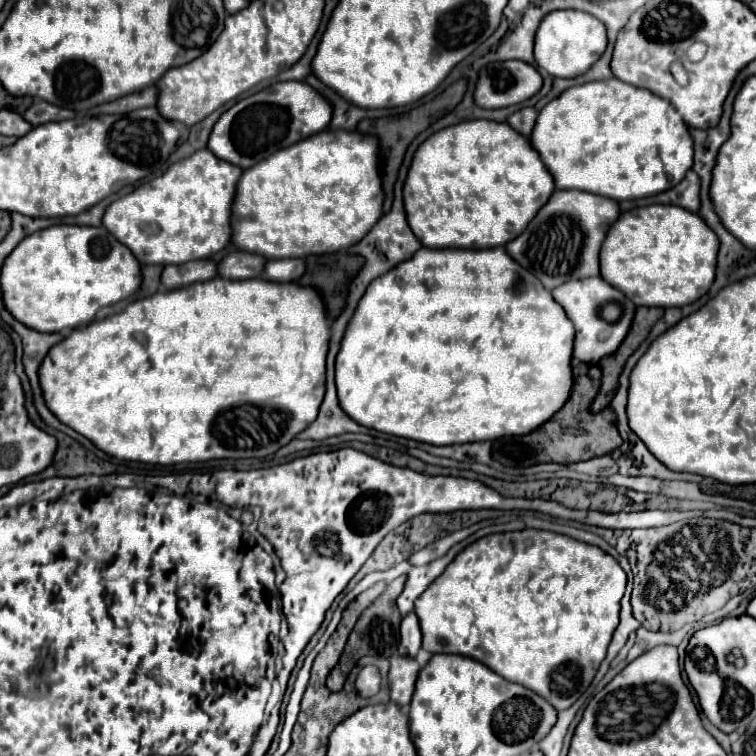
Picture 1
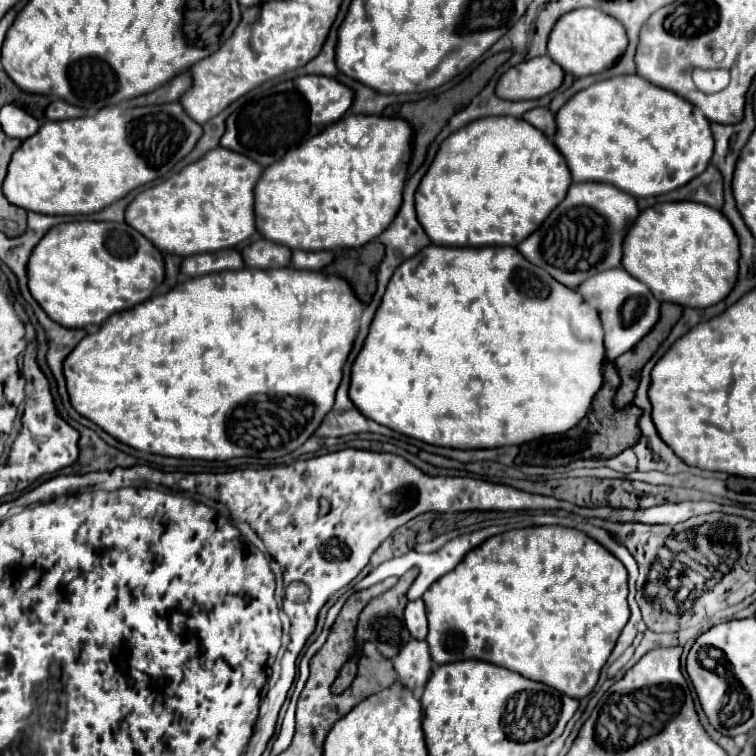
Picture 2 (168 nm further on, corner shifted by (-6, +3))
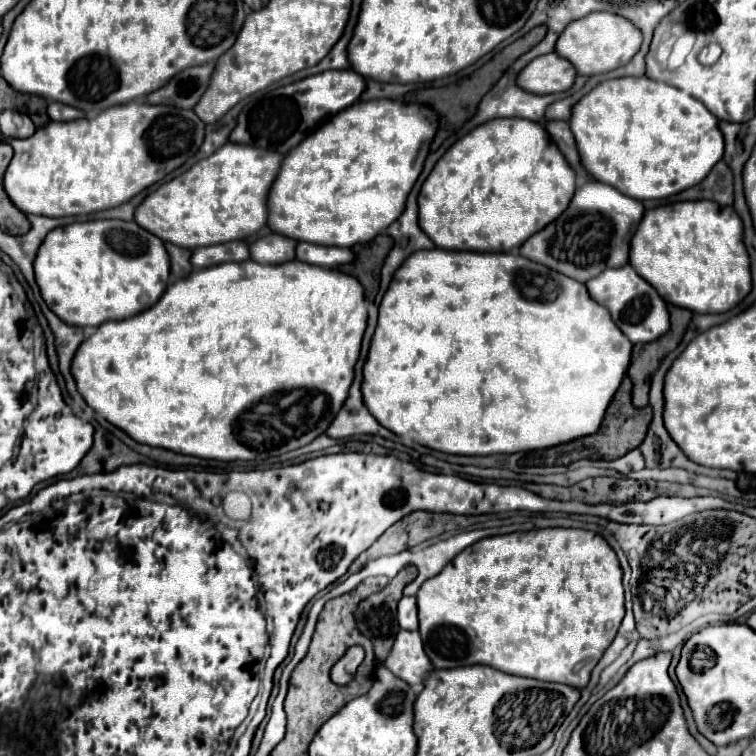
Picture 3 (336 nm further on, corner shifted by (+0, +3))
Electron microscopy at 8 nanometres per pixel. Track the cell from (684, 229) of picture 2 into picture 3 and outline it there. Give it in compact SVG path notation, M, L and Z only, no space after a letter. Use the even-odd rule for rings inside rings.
M713 200L673 202L647 210L631 240L629 264L665 302L697 314L729 312L751 292L743 222L733 206L721 206Z

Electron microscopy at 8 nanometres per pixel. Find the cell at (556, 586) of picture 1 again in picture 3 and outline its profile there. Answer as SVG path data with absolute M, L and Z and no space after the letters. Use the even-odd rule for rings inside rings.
M541 528L541 530L529 530L529 532L513 532L503 536L491 536L475 542L473 546L465 548L461 554L457 554L437 576L429 578L417 592L417 606L419 606L419 634L423 638L425 654L429 656L431 664L435 668L457 668L457 666L471 666L471 664L483 664L491 666L495 670L501 670L505 674L517 674L525 678L539 678L545 682L561 682L571 684L573 688L585 688L589 682L589 674L595 668L595 664L601 660L607 646L613 642L619 624L625 616L623 606L623 570L619 566L617 554L613 548L605 542L603 536L589 532L589 530L575 530L575 528Z

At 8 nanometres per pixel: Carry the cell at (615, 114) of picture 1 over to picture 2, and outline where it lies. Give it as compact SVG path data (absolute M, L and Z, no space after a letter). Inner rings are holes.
M637 74L631 76L615 76L609 80L601 80L595 82L593 86L577 92L575 96L571 96L563 108L555 114L555 124L557 124L557 132L555 132L555 146L557 150L563 154L569 170L571 170L571 178L573 182L605 182L605 184L613 184L617 188L621 188L623 192L629 192L635 198L647 198L647 196L659 196L659 194L667 194L669 190L677 190L683 184L687 184L689 180L693 180L695 176L699 176L707 164L709 164L709 156L713 156L713 136L709 132L709 120L699 112L699 108L695 108L693 104L689 104L687 100L683 100L681 96L659 88L647 80L643 80Z

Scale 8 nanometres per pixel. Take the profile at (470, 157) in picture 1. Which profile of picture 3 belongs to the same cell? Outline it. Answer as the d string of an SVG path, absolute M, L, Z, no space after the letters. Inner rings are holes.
M489 120L457 140L435 164L419 192L419 226L443 250L511 252L567 210L577 176L559 152L545 126L533 120Z

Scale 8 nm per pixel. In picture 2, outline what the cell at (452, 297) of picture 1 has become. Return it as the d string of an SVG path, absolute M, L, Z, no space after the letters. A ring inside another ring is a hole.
M429 244L427 248L417 252L417 256L405 260L389 280L383 300L369 326L365 344L351 366L349 398L353 400L353 404L357 404L357 410L363 416L377 420L377 424L383 424L395 432L423 440L427 444L451 446L463 450L497 448L507 444L523 444L533 438L561 434L573 428L583 416L587 416L591 398L597 394L597 390L603 384L603 372L601 372L603 360L605 360L605 350L603 350L603 336L601 336L597 312L593 312L589 304L585 304L581 296L577 296L577 292L565 288L563 284L557 284L557 280L553 280L545 270L529 264L515 248L511 246L447 248L447 246Z

